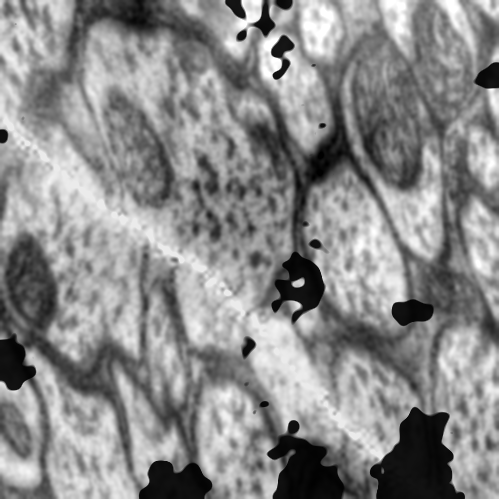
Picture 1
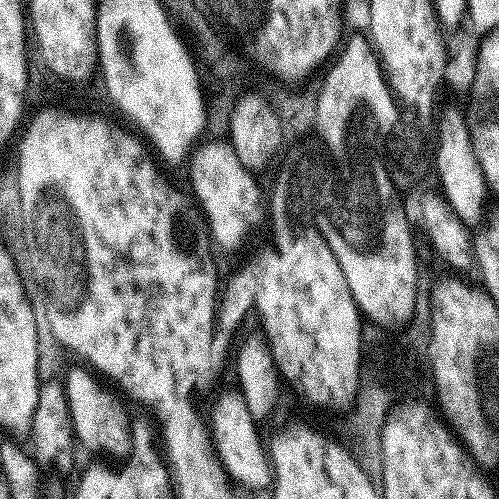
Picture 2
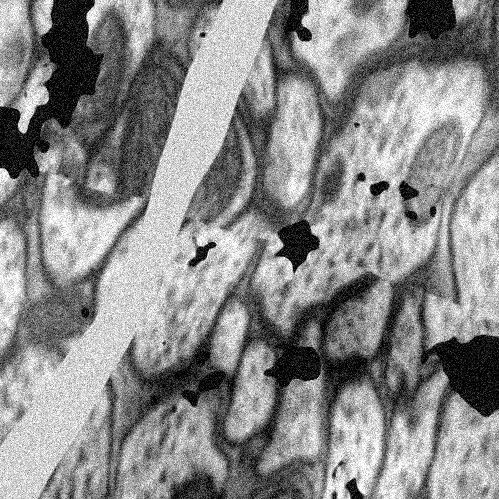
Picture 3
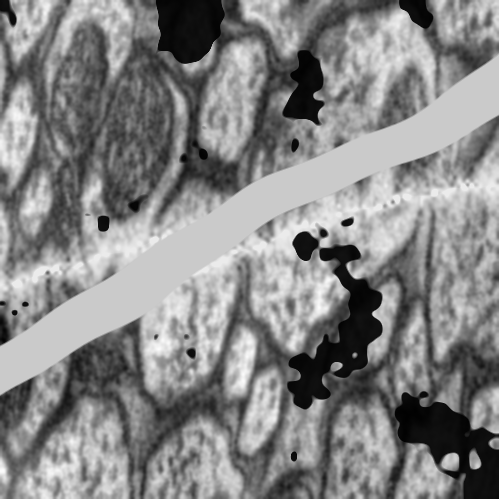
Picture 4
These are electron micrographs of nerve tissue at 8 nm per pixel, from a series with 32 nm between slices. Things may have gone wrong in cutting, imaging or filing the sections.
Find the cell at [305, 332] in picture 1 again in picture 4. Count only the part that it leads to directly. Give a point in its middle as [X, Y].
[239, 363]

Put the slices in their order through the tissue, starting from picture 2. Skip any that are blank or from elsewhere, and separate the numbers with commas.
2, 3, 1, 4

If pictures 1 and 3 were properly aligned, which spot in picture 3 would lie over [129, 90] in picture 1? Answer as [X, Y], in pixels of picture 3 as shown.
[438, 118]

